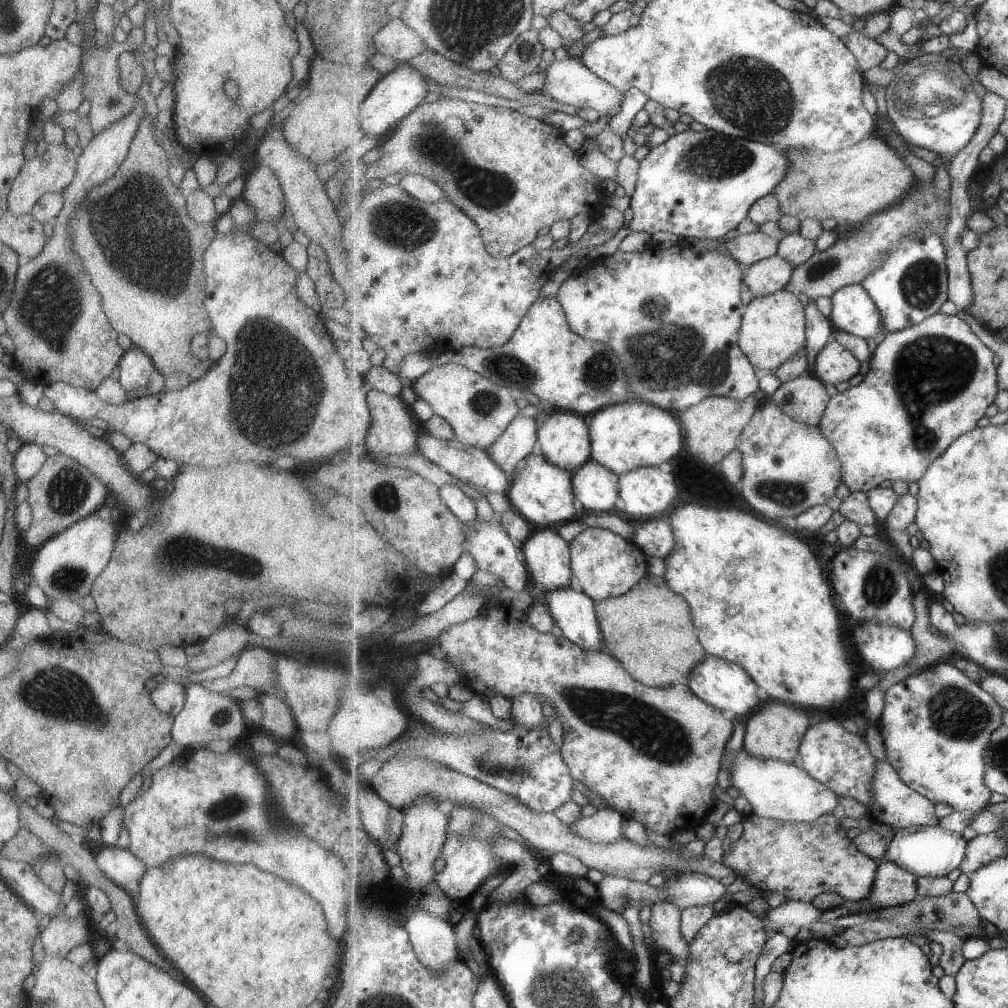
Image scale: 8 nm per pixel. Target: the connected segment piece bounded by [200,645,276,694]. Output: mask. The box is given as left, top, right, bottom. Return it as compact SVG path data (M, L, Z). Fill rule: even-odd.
M246 645L239 654L235 668L228 676L202 681L200 686L221 694L227 694L234 687L251 687L264 692L276 688L273 653L257 645Z

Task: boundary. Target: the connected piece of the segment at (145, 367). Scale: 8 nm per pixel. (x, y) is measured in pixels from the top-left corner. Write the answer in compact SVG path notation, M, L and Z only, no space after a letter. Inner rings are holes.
M131 346L119 360L118 382L120 388L130 397L136 396L135 389L146 386L154 370L151 360L140 350Z

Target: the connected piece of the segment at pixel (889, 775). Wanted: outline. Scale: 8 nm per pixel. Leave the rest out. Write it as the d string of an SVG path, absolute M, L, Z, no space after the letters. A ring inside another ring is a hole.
M878 760L874 788L876 789L876 802L871 806L871 819L901 832L906 832L913 827L935 827L940 824L941 819L937 815L936 804L908 786L888 760Z

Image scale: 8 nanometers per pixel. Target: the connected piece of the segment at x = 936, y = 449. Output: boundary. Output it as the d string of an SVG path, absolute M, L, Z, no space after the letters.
M936 313L919 325L903 331L889 333L885 338L879 340L873 358L869 361L870 371L865 375L865 379L859 385L853 386L847 391L839 392L832 397L819 425L824 436L828 438L836 449L836 454L842 465L842 482L850 491L862 491L865 493L879 486L884 480L890 482L901 480L907 484L910 482L918 484L930 464L939 456L942 456L955 440L977 428L977 422L987 416L989 408L995 404L996 397L1000 392L997 366L993 362L995 356L972 330L972 326L955 315L946 316L945 314Z

